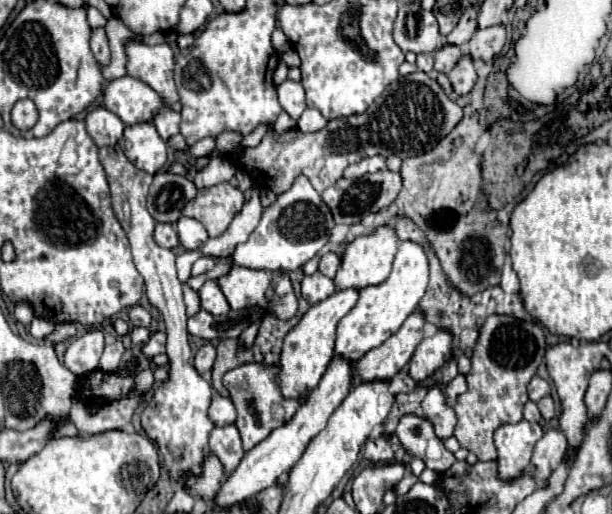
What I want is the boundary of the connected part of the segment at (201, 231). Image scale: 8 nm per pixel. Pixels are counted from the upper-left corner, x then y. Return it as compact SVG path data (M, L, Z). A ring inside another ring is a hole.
M181 217L179 223L177 223L177 227L179 227L181 245L183 245L185 249L189 249L189 251L199 249L199 247L209 239L207 229L205 229L199 221L195 221L195 219L191 219L191 217Z

